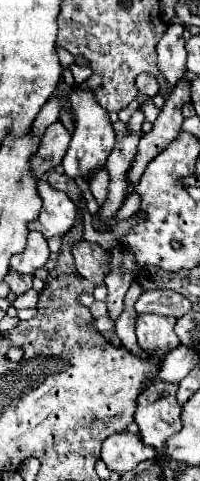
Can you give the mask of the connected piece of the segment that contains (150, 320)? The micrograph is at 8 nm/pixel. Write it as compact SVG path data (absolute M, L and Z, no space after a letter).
M140 315L136 321L136 337L138 345L156 357L164 357L168 351L180 345L174 333L174 317L162 315Z

